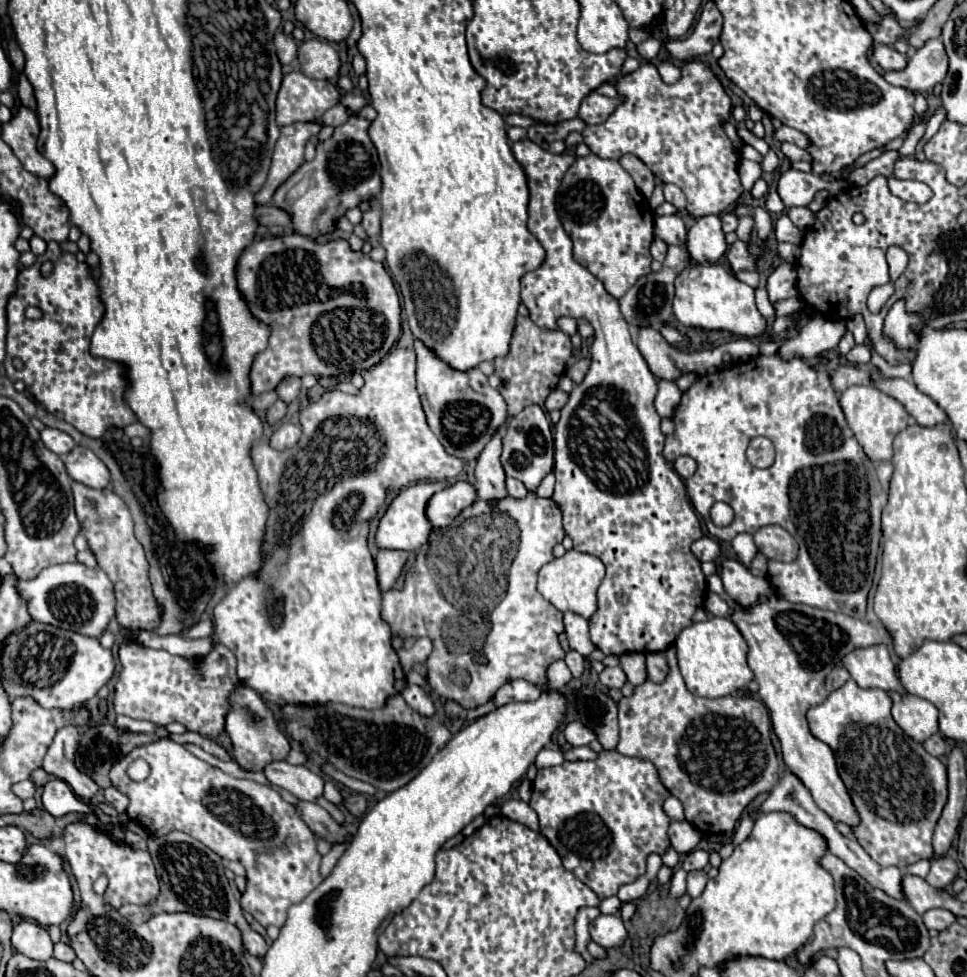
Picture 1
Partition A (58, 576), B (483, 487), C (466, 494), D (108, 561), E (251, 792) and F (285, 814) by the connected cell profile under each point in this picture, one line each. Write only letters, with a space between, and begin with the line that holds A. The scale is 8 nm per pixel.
A
B
C
D
E F

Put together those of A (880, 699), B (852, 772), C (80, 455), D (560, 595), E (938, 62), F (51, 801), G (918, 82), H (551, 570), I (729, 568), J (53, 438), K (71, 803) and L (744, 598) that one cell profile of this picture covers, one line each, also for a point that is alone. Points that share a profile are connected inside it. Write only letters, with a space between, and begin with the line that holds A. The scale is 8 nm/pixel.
A B
C
D H
E G
F K
I L
J

